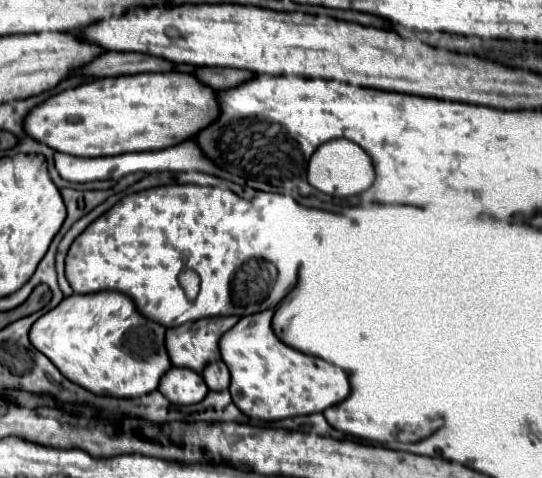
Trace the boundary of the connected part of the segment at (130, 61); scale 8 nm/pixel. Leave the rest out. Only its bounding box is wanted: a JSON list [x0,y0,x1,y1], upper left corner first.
[79,52,173,76]

